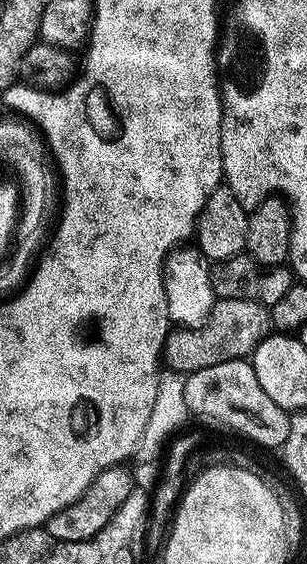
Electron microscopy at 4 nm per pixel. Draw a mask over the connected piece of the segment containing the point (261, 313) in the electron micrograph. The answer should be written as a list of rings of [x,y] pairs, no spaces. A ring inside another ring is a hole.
[[[216,299],[209,317],[198,327],[180,326],[167,333],[162,362],[172,371],[190,373],[221,365],[221,361],[247,359],[258,343],[269,334],[269,311],[262,303],[240,299]]]

